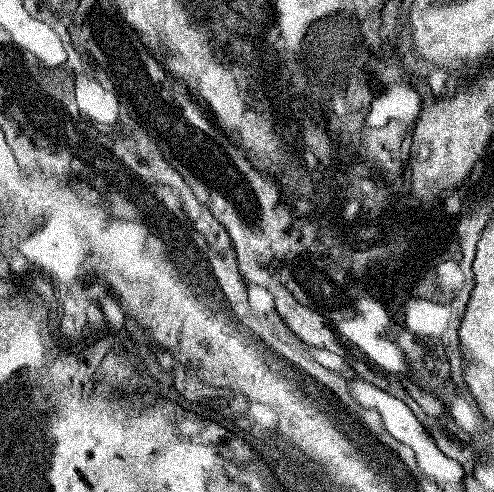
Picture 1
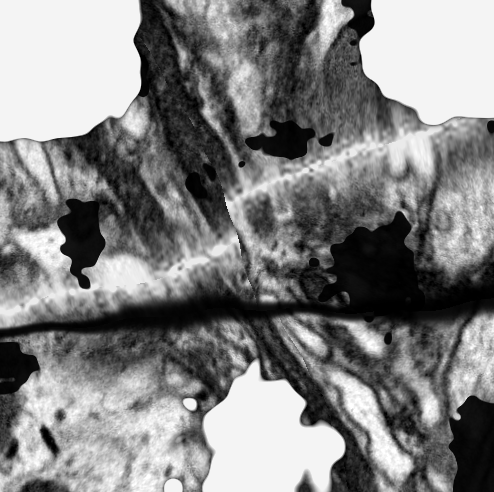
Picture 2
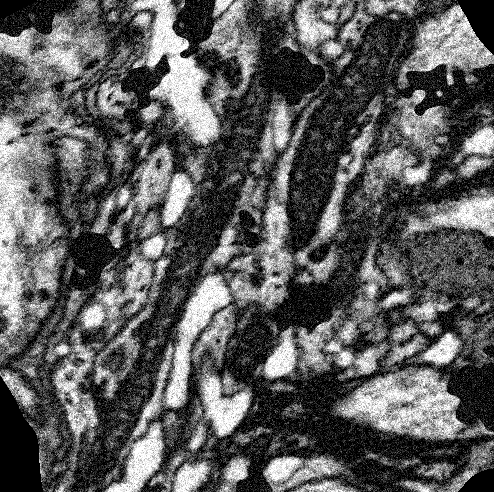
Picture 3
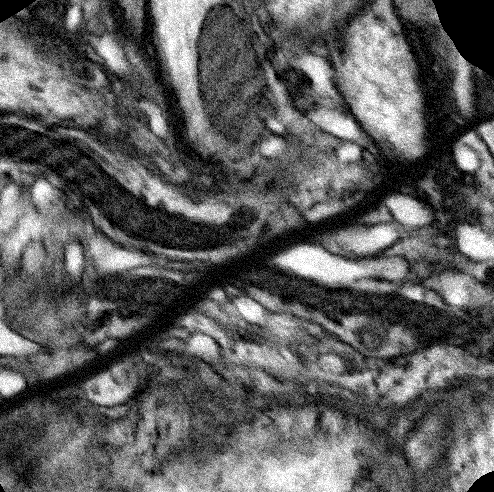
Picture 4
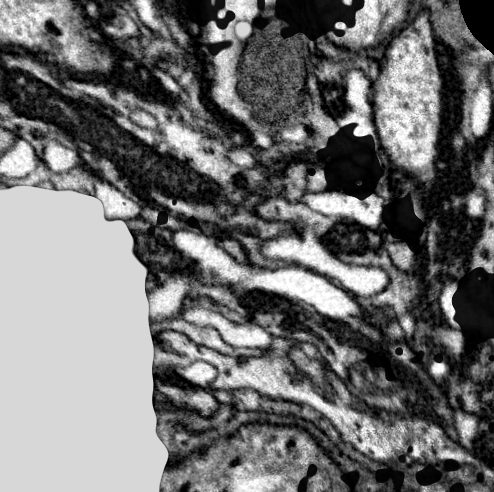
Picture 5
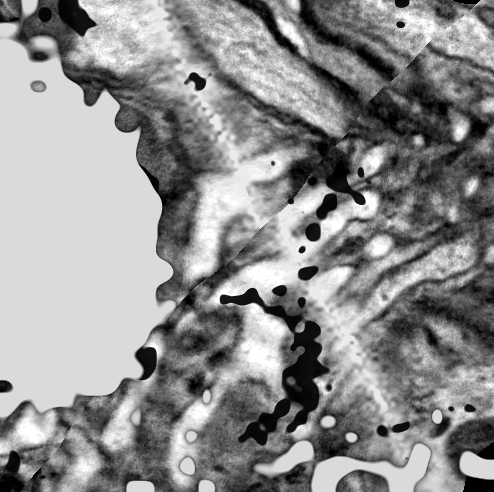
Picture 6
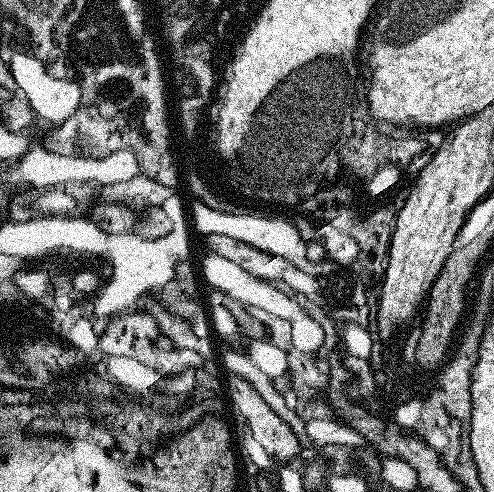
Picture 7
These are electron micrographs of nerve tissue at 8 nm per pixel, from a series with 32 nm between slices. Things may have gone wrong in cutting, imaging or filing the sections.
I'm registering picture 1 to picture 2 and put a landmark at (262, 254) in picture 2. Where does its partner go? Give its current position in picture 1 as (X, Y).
(251, 245)

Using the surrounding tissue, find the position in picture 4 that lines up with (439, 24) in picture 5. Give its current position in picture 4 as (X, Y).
(406, 8)

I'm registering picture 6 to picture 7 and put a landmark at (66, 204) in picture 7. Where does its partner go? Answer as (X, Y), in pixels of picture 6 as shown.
(163, 422)

